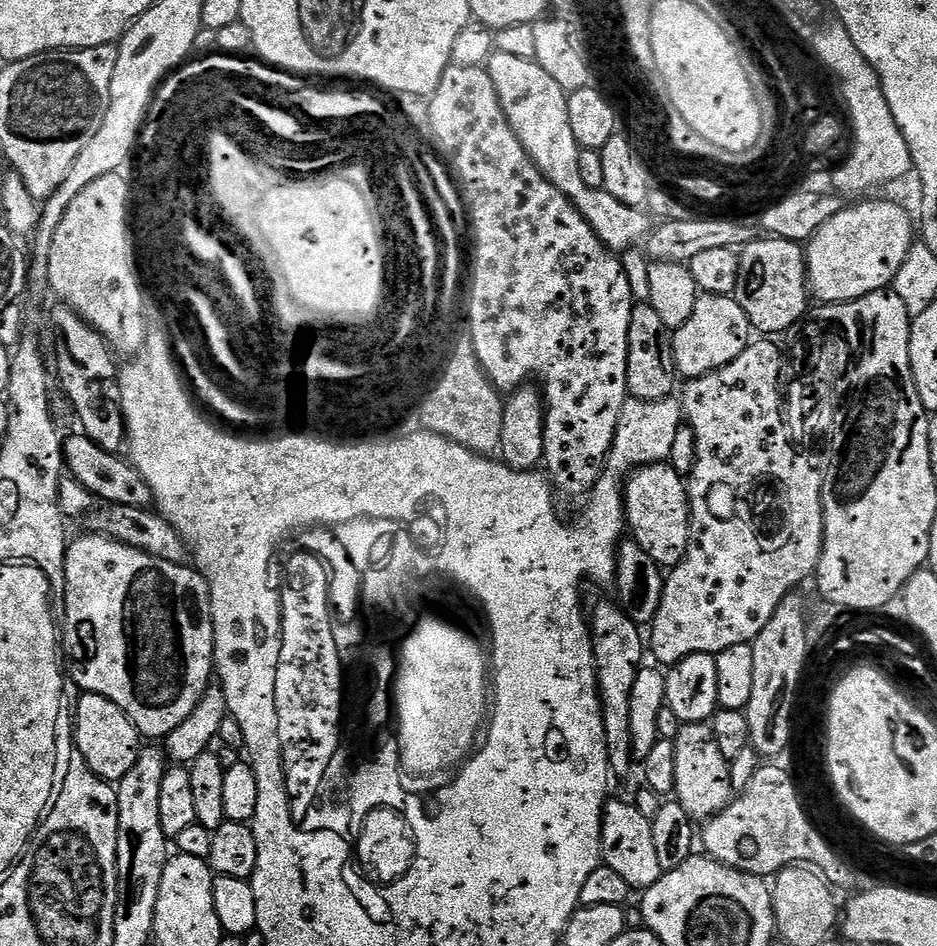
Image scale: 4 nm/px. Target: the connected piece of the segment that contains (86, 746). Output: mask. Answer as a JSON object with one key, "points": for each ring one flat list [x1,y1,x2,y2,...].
{"points":[[84,692,76,700,77,710,74,733,75,743,88,764,88,769,109,782,118,782,130,774,130,766,140,756,142,737,132,724,132,719,114,702,93,692]]}

